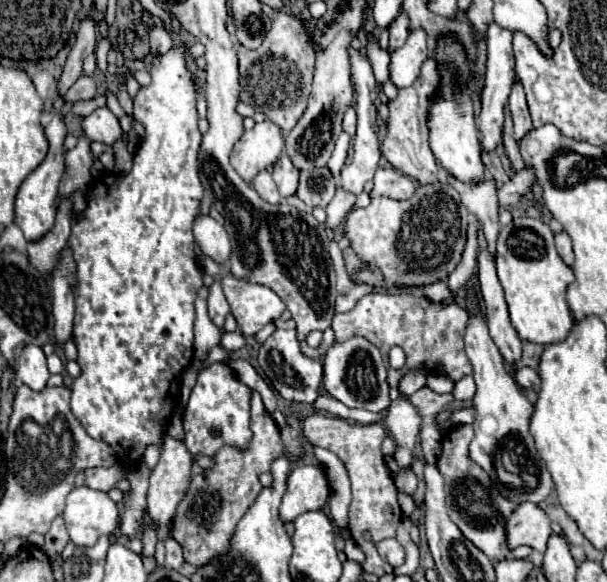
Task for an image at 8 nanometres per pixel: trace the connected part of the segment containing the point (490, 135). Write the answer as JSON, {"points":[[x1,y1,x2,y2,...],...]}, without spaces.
{"points":[[490,23,486,31,486,43,488,43,488,63,486,63,486,85,482,91,482,113,476,121,480,131,480,143,484,151,494,151,496,145,502,141,502,123,504,123,504,107,508,103,508,95,512,89,512,83,516,79,514,73,514,55,512,55,512,33,502,29,496,23]]}

